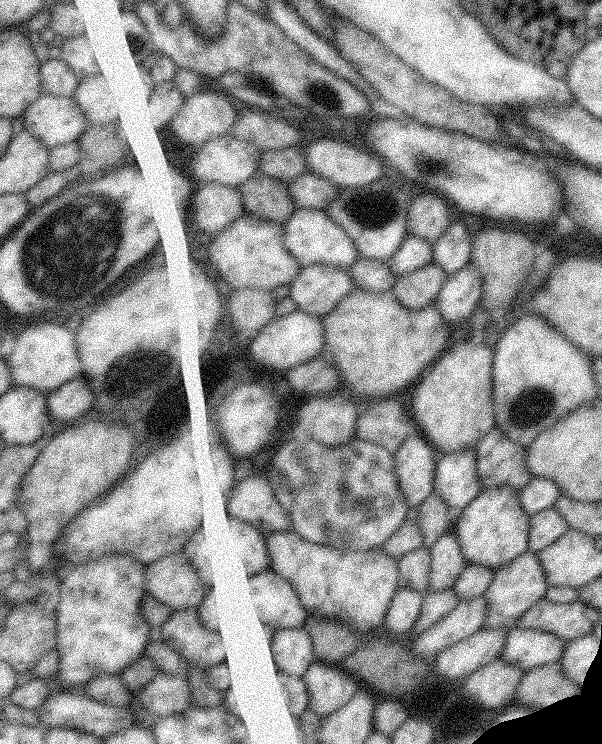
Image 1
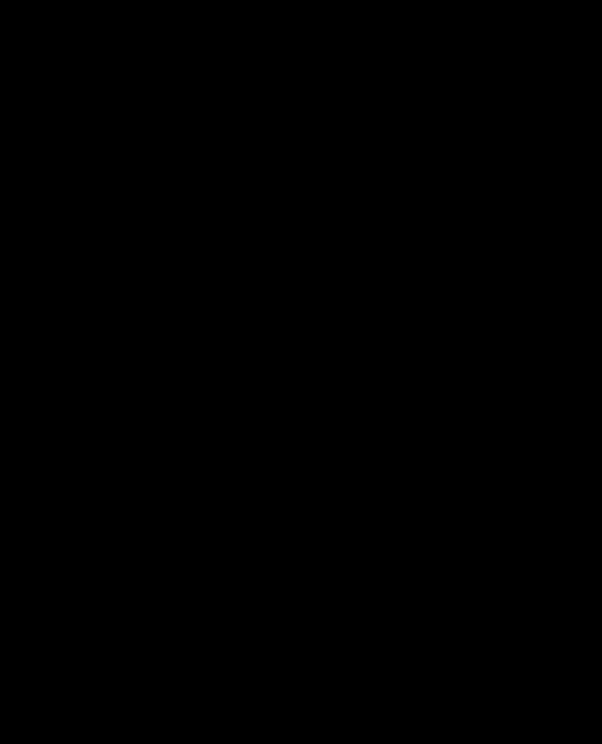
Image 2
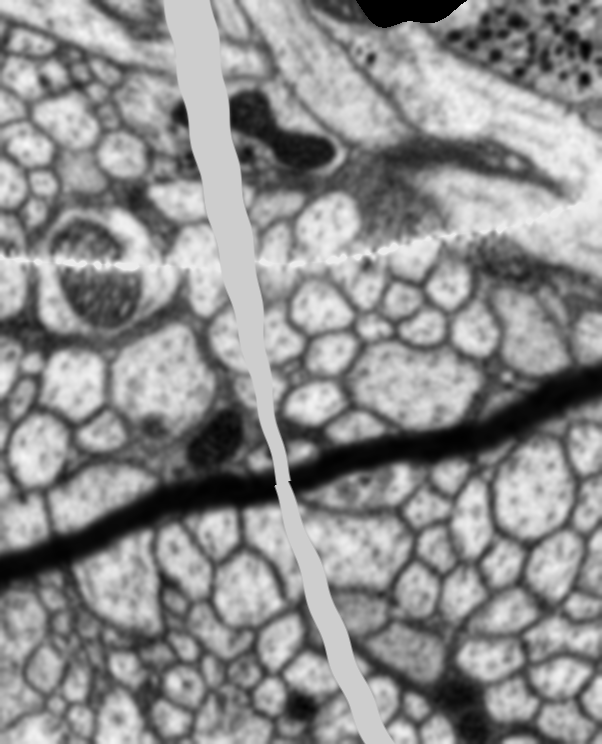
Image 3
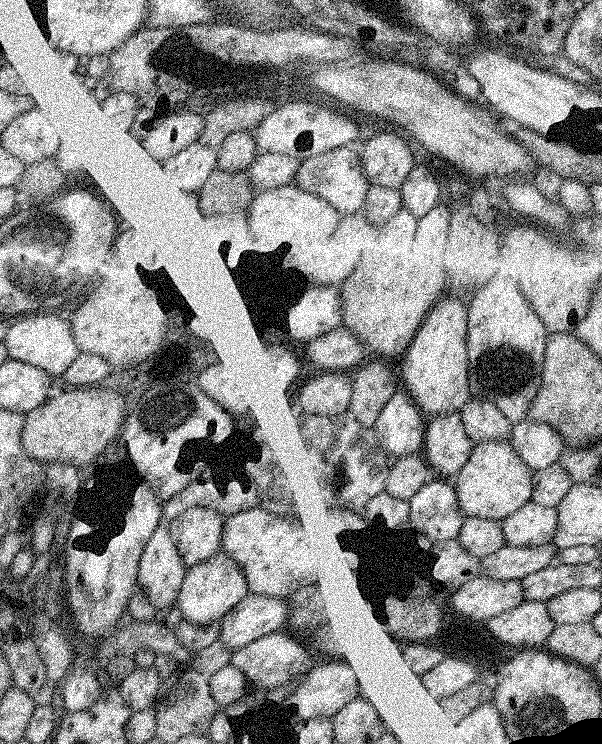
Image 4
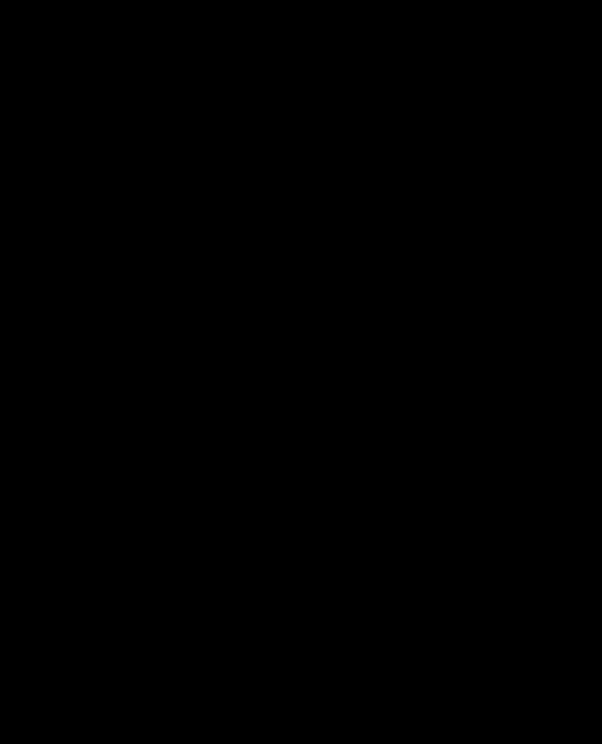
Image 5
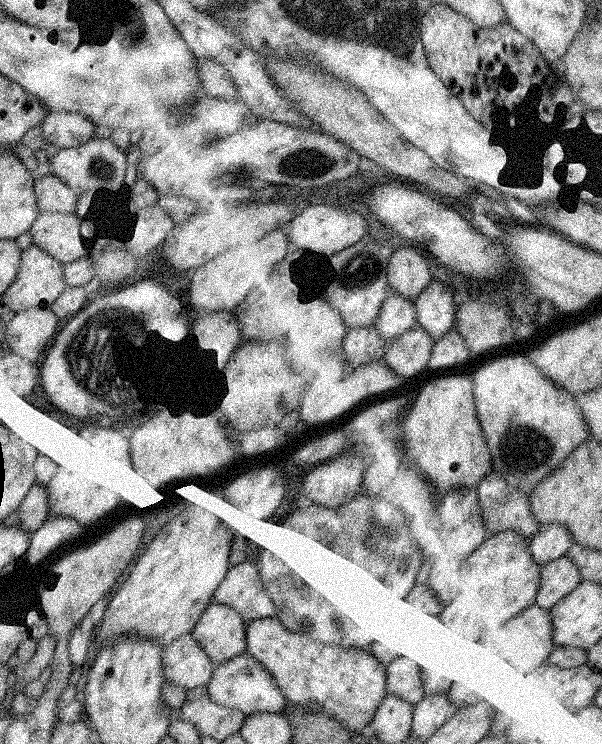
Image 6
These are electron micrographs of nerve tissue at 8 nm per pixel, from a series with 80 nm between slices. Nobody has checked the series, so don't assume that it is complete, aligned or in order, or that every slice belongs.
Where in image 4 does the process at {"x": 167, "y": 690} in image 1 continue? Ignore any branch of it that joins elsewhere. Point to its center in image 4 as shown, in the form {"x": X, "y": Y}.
{"x": 140, "y": 687}

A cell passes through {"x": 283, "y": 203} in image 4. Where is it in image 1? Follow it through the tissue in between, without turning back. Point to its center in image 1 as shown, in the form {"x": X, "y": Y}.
{"x": 313, "y": 237}

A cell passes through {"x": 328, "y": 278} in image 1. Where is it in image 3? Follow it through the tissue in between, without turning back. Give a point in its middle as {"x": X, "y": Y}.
{"x": 328, "y": 356}

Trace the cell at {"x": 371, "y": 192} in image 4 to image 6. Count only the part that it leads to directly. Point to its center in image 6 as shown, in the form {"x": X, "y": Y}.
{"x": 398, "y": 314}

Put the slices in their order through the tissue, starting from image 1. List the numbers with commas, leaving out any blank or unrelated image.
1, 6, 3, 4

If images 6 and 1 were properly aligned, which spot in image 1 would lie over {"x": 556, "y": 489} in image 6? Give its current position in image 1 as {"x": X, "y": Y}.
{"x": 556, "y": 441}

